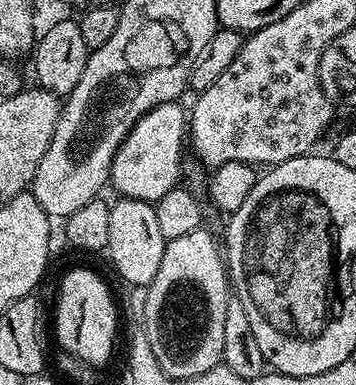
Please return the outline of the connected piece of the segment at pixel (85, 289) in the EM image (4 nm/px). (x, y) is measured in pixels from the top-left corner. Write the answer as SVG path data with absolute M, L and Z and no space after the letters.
M69 270L57 298L57 342L66 354L74 354L88 366L104 367L117 342L119 306L113 303L109 286L93 270Z

